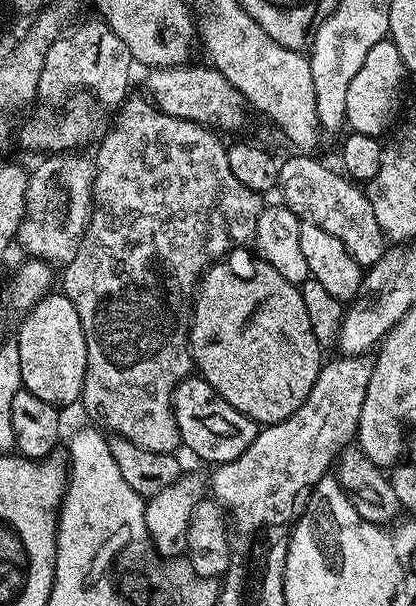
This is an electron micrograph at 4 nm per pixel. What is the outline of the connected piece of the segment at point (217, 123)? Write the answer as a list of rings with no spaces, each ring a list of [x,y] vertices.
[[[213,65],[206,67],[164,67],[149,72],[146,87],[155,107],[172,117],[180,117],[184,121],[198,123],[201,127],[209,127],[222,131],[238,131],[246,123],[248,104],[246,99]]]

